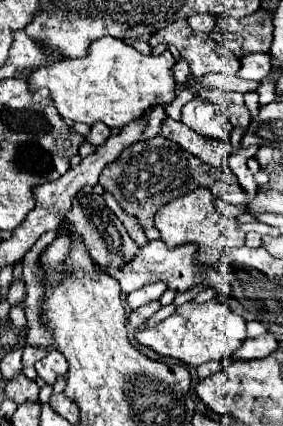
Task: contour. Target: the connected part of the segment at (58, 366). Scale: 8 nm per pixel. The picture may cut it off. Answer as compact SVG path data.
M52 349L52 351L48 351L48 355L44 359L40 359L36 363L36 371L38 371L40 379L44 379L48 385L54 385L58 375L68 373L68 361L60 351Z

